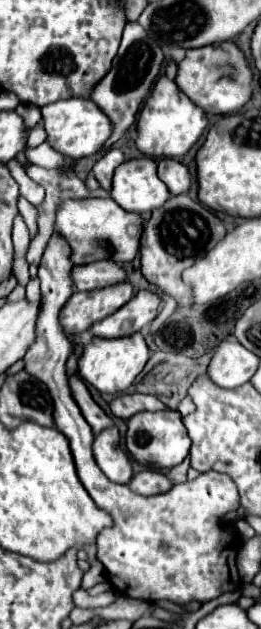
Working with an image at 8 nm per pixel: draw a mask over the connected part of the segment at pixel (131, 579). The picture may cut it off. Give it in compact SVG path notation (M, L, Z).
M53 232L39 264L43 304L37 320L37 342L29 348L23 362L25 370L49 388L55 406L55 428L65 434L71 444L77 474L85 490L97 506L113 516L113 528L107 528L97 536L97 558L105 564L109 582L113 584L115 592L123 596L147 602L171 600L181 606L193 600L209 602L221 594L241 588L241 578L231 578L233 562L229 562L229 556L233 554L231 544L235 540L235 532L223 522L227 512L239 508L237 486L231 482L231 478L227 478L227 474L203 472L191 482L175 484L165 494L141 496L133 494L127 484L111 482L95 464L91 454L93 432L83 418L67 380L65 364L73 348L59 326L59 310L73 292L71 270L71 250L67 250L63 238L55 238Z

